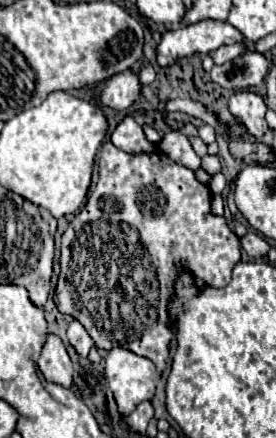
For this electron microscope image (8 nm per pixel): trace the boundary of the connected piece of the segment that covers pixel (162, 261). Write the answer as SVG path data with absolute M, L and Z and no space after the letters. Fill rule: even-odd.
M105 142L101 146L101 154L99 154L99 180L95 184L95 188L91 190L89 198L87 198L87 204L85 208L79 212L79 216L75 216L71 222L69 222L69 228L67 232L63 234L63 246L61 246L61 272L59 272L59 282L57 282L57 288L55 288L55 306L57 310L63 314L63 316L71 316L75 320L79 320L83 324L83 328L87 330L87 334L93 338L95 346L97 348L103 348L103 350L111 350L111 348L127 348L139 356L145 356L149 358L157 372L161 374L167 366L167 360L169 360L169 342L173 338L173 324L169 322L169 300L173 296L173 288L175 288L175 280L179 274L191 274L193 280L199 280L199 286L201 288L223 288L231 282L231 270L233 266L239 262L241 258L241 246L239 246L239 238L231 232L231 228L227 226L227 220L225 218L219 218L215 214L211 214L211 190L207 186L203 186L197 178L195 178L195 172L173 162L167 154L163 152L149 152L149 154L129 154L129 152L123 152L119 148L115 148L111 142ZM157 188L161 190L165 202L163 202L163 208L157 208Z

